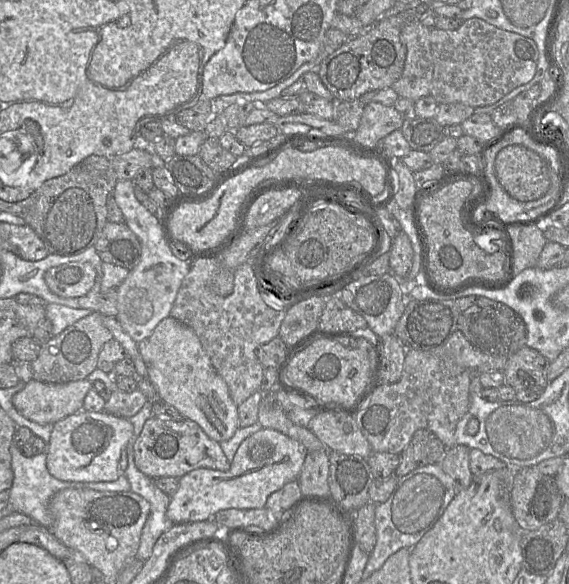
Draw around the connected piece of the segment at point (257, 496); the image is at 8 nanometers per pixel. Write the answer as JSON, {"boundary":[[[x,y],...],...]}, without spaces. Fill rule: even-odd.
{"boundary":[[[262,428],[242,441],[228,471],[198,468],[179,478],[178,489],[170,497],[166,517],[173,524],[180,524],[206,521],[212,519],[217,512],[226,509],[265,508],[267,499],[272,493],[280,490],[285,484],[298,479],[307,453],[308,451],[298,441],[277,430]]]}

